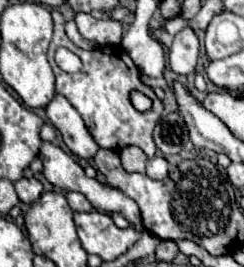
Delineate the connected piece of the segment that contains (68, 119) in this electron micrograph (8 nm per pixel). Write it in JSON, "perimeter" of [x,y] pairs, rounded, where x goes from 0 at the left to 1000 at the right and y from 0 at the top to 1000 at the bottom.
{"perimeter":[[[225,348],[217,371],[184,401],[193,438],[209,461],[250,491],[266,543],[291,558],[299,581],[340,596],[381,596],[406,566],[406,543],[365,506],[332,431],[307,416],[307,401],[275,378],[275,363]]]}

